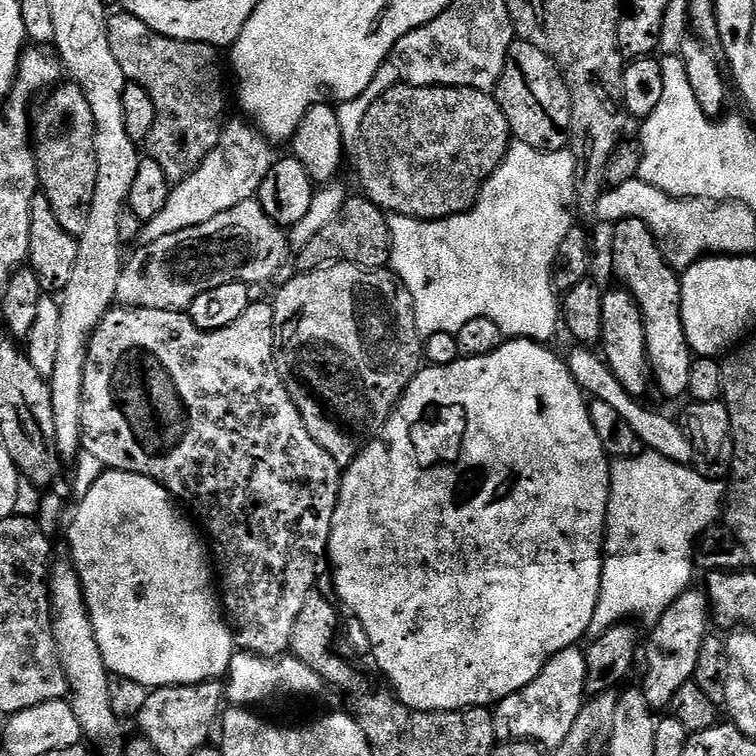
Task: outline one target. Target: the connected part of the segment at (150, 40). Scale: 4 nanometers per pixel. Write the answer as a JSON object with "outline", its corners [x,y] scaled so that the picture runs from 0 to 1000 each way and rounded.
{"outline":[[[159,13],[152,19],[144,20],[143,24],[143,54],[146,56],[146,71],[151,71],[152,81],[161,90],[161,98],[165,107],[188,114],[188,119],[193,119],[193,124],[198,124],[198,130],[204,135],[204,172],[198,172],[198,183],[193,188],[194,210],[209,214],[209,220],[214,220],[214,225],[220,229],[224,243],[231,246],[242,241],[250,230],[261,222],[269,212],[278,204],[278,198],[283,198],[283,193],[288,193],[291,179],[296,176],[299,155],[296,155],[296,101],[291,97],[291,74],[292,70],[282,63],[278,58],[267,56],[251,56],[250,53],[231,53],[230,50],[220,50],[214,45],[209,45],[204,40],[198,40],[198,34],[193,34],[193,29],[188,29],[183,24],[177,24],[171,16]]]}

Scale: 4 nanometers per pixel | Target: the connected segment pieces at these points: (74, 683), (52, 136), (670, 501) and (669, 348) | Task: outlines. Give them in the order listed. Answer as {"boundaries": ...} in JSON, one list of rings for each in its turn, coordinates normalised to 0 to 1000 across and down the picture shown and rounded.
{"boundaries":[[[[75,739],[67,747],[63,758],[63,794],[69,798],[69,837],[74,851],[74,864],[79,872],[79,884],[85,888],[85,899],[90,903],[89,927],[98,939],[98,950],[103,950],[103,960],[112,980],[123,979],[127,984],[143,984],[153,974],[156,954],[151,939],[146,939],[146,926],[143,923],[143,901],[146,890],[143,882],[138,880],[130,852],[124,844],[124,831],[119,823],[119,812],[114,802],[111,778],[106,772],[106,766],[101,758],[101,751],[95,747],[94,739]]],[[[98,108],[70,115],[46,139],[40,153],[40,184],[48,202],[52,253],[66,267],[71,288],[77,288],[82,304],[102,315],[114,304],[114,294],[119,290],[119,267],[124,267],[124,246],[130,241],[126,176],[119,135],[114,135],[114,124],[108,124]]],[[[858,595],[848,597],[840,603],[816,607],[810,614],[810,657],[804,665],[804,696],[799,712],[799,747],[794,766],[794,790],[791,791],[791,802],[786,802],[786,817],[778,829],[778,841],[787,844],[811,831],[813,825],[843,823],[841,820],[853,820],[853,827],[861,828],[878,811],[881,802],[886,802],[886,796],[892,796],[892,791],[897,791],[905,783],[911,782],[914,772],[910,771],[915,767],[915,757],[918,758],[918,721],[931,708],[935,698],[943,697],[954,687],[955,668],[959,661],[960,646],[952,635],[938,635],[935,630],[930,630],[921,623],[919,618],[911,616],[909,612],[899,614],[873,599]]],[[[821,291],[813,298],[815,313],[810,317],[810,344],[815,348],[815,360],[820,364],[819,373],[843,397],[852,418],[853,458],[856,460],[856,478],[861,483],[861,496],[865,508],[884,524],[905,524],[913,505],[913,484],[918,475],[918,467],[910,459],[910,448],[905,440],[905,427],[899,414],[899,365],[896,356],[886,353],[878,345],[878,337],[868,323],[868,316],[854,294],[848,291]]]]}

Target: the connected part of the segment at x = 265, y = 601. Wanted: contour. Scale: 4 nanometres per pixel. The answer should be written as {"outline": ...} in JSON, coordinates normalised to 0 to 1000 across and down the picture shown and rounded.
{"outline":[[[354,399],[329,401],[327,410],[320,415],[320,421],[315,421],[315,426],[304,426],[304,431],[290,434],[282,439],[267,437],[258,429],[253,417],[247,411],[226,413],[225,410],[198,410],[197,407],[167,407],[163,405],[149,405],[143,409],[142,415],[132,422],[132,430],[122,438],[122,443],[116,446],[116,467],[114,468],[114,479],[111,480],[111,499],[108,500],[108,563],[106,565],[106,590],[107,594],[128,614],[139,620],[149,624],[176,624],[177,627],[188,627],[193,632],[198,632],[204,638],[209,638],[217,644],[228,657],[234,663],[250,667],[257,676],[265,681],[263,692],[270,692],[269,702],[275,702],[274,713],[278,716],[278,730],[283,737],[283,751],[288,758],[288,783],[294,790],[294,803],[298,816],[302,821],[302,832],[307,836],[308,853],[319,862],[332,862],[335,868],[352,868],[356,870],[369,870],[385,858],[386,835],[389,833],[389,823],[394,823],[394,812],[399,812],[399,802],[405,802],[409,788],[414,787],[418,766],[423,762],[423,750],[430,750],[431,737],[434,733],[434,713],[437,712],[437,701],[442,690],[442,675],[444,665],[450,657],[450,638],[452,634],[451,615],[446,614],[442,606],[437,606],[437,601],[431,601],[431,595],[426,595],[426,590],[421,590],[421,585],[415,585],[415,579],[410,579],[410,571],[405,569],[405,558],[399,558],[399,548],[394,542],[394,537],[389,537],[389,532],[384,526],[384,521],[378,516],[378,511],[373,505],[373,500],[365,488],[365,438],[362,437],[362,410],[360,402]]]}

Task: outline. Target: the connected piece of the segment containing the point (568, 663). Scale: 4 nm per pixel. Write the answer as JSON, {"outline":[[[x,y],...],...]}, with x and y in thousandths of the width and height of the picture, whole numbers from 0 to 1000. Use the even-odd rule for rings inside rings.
{"outline":[[[758,854],[733,865],[733,870],[717,881],[706,902],[690,907],[690,913],[675,918],[655,933],[651,954],[657,980],[701,979],[720,992],[743,987],[775,930],[778,903],[774,884],[771,856]]]}

